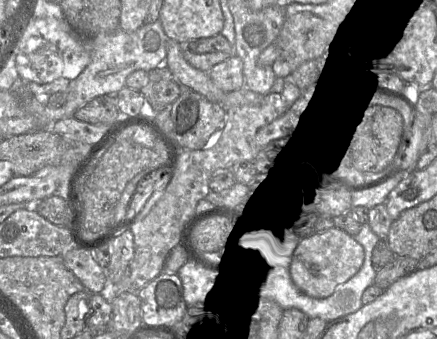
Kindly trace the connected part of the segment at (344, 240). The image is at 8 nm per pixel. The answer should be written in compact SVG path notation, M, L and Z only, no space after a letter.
M333 227L320 235L300 240L291 265L291 279L298 292L311 298L327 298L339 285L352 278L363 262L364 249L355 237Z

